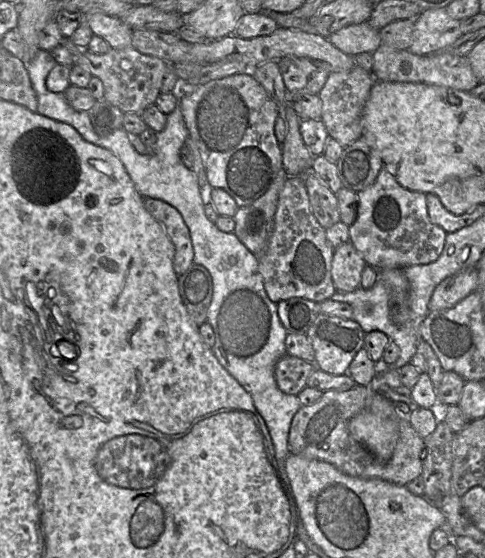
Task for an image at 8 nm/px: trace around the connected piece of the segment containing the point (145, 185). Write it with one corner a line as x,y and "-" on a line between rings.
42,49
27,64
38,99
36,112
72,126
87,142
112,152
124,165
141,196
163,200
182,215
193,245
193,263
204,266
212,277
213,295
207,313
207,322
215,334
212,352
252,397
269,430
278,464
284,469
284,462
290,453
290,425
302,406
297,395
285,394
279,389
274,374
277,362
286,354
285,339
288,332
279,319
277,303
271,301
265,291
258,258
234,233
219,230
205,215
204,193
202,194
197,176
180,159
180,149
185,145
189,132
179,101
176,108
167,115
165,128
156,135
155,151
141,155
130,143
129,135
124,129
116,129
106,136
98,135
87,111
76,111
68,104
64,93
54,93
47,89
46,79
56,64
49,51

